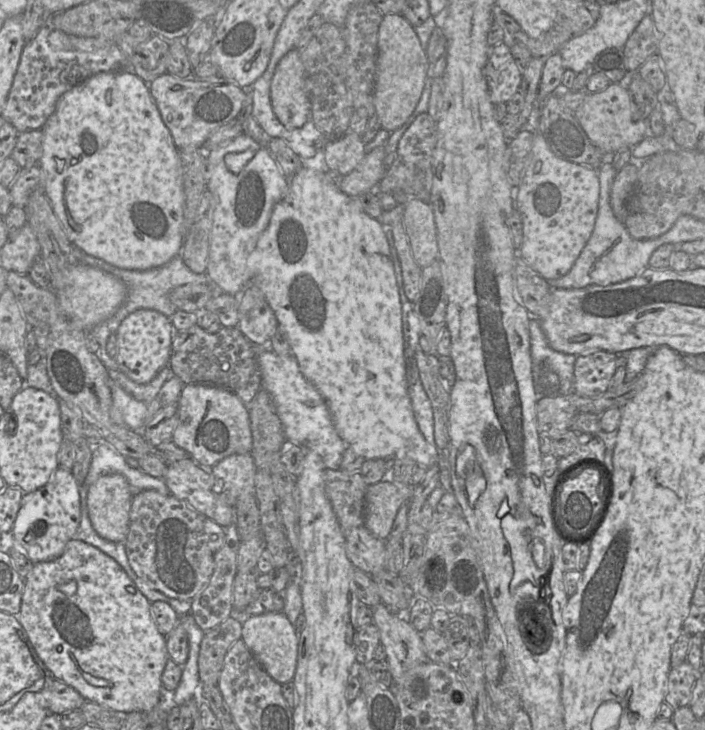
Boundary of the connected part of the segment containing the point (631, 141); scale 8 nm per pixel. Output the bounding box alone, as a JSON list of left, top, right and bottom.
[575,83,648,154]

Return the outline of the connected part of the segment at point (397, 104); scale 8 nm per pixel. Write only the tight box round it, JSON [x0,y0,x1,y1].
[374,14,428,133]

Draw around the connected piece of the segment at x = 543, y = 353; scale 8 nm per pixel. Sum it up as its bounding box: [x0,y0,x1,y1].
[529,317,578,394]

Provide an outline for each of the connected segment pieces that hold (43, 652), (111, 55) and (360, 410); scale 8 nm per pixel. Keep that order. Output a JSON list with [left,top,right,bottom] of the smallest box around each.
[[16,538,169,712],[1,16,127,133],[247,167,435,468]]

